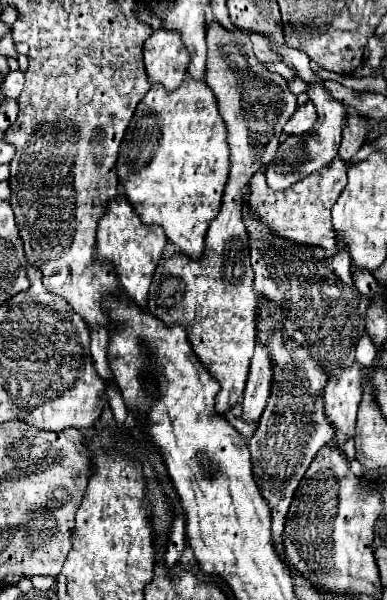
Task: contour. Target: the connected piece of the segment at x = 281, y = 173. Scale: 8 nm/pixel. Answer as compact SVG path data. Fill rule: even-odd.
M270 42L270 48L272 48L272 52L276 52L282 58L282 62L290 70L294 70L294 74L298 78L302 78L302 80L306 80L310 84L308 96L312 98L312 104L318 110L318 122L314 124L310 134L306 138L304 136L288 136L288 138L284 138L280 142L280 146L278 146L276 156L272 158L272 162L268 162L266 170L264 170L266 182L268 182L268 186L272 190L286 190L288 186L298 182L300 178L304 178L308 174L314 174L320 168L330 166L334 162L334 158L338 156L338 146L340 146L340 138L342 138L342 124L344 124L344 118L348 114L346 114L344 106L338 100L334 100L328 94L328 90L322 86L322 80L310 68L310 58L306 56L306 52L300 52L300 50L294 50L294 48L288 48L284 44L276 44L276 42Z

